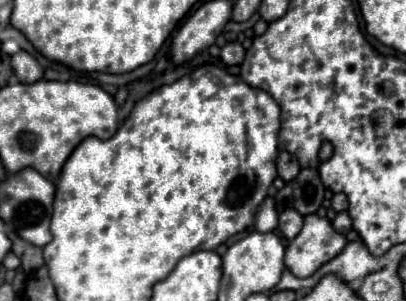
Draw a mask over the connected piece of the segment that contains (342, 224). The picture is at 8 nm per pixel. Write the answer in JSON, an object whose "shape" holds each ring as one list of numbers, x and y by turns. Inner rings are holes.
{"shape":[[347,212,337,214,337,218,333,220,333,228,335,228,339,234,347,234,347,232,351,230,351,218,347,216]]}

